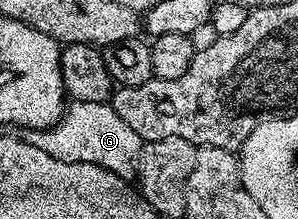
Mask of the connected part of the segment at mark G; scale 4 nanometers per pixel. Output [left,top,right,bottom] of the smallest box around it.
[21,101,145,183]

